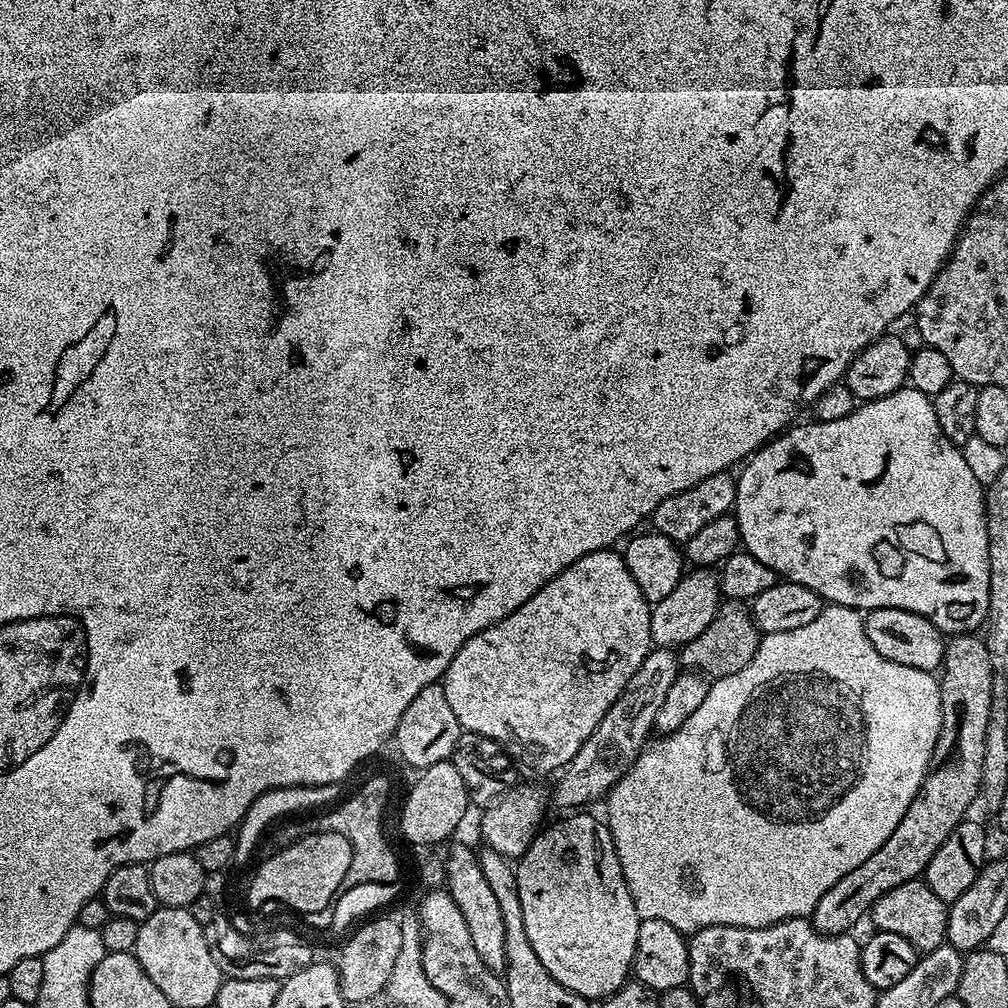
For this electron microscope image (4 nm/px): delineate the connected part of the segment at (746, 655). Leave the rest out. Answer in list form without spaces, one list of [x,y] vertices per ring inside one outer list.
[[[729,600],[721,603],[720,608],[714,614],[714,622],[694,638],[694,642],[683,645],[679,649],[680,667],[684,670],[700,672],[709,678],[719,678],[738,674],[760,645],[762,633],[760,628],[754,622],[749,605],[738,600]]]

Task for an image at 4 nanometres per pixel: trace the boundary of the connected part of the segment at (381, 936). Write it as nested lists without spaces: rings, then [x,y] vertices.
[[[386,914],[377,915],[361,923],[347,937],[349,940],[345,942],[344,949],[340,952],[340,964],[338,963],[340,989],[349,1005],[353,1006],[379,997],[387,986],[391,971],[394,970],[394,962],[397,961],[398,950],[401,949],[402,943],[401,921],[397,917],[384,915]]]

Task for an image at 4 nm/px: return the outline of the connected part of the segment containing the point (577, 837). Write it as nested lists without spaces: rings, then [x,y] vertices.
[[[568,814],[565,820],[545,827],[534,836],[529,848],[515,865],[516,881],[518,882],[518,898],[522,901],[522,919],[526,922],[526,938],[530,938],[530,946],[534,946],[534,954],[538,954],[538,962],[546,966],[546,970],[566,990],[578,994],[583,1000],[589,1002],[602,1002],[614,990],[618,990],[623,984],[628,983],[634,962],[634,954],[638,946],[638,926],[641,919],[638,910],[634,906],[634,898],[630,898],[630,890],[626,886],[626,878],[622,874],[622,866],[618,862],[618,854],[614,850],[614,838],[610,834],[607,823],[603,819],[595,820],[592,816],[580,816],[584,814]]]

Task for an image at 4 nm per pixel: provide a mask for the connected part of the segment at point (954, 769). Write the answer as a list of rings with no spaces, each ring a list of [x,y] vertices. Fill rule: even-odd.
[[[956,634],[951,637],[944,645],[944,663],[940,681],[940,733],[938,742],[934,750],[930,753],[932,760],[932,769],[928,772],[928,777],[923,777],[919,785],[914,802],[910,804],[902,822],[846,878],[838,878],[822,898],[814,906],[811,914],[811,922],[817,928],[822,936],[842,936],[853,931],[852,927],[860,919],[867,917],[871,913],[874,902],[882,894],[894,890],[894,886],[902,886],[902,882],[910,882],[923,877],[924,871],[928,869],[930,858],[934,858],[934,850],[950,838],[950,830],[958,826],[969,815],[968,807],[972,803],[977,803],[980,794],[980,783],[982,782],[982,758],[986,754],[986,726],[990,726],[990,702],[992,701],[992,691],[994,690],[994,674],[992,673],[992,663],[990,662],[990,650],[984,645],[983,639],[976,634]]]

